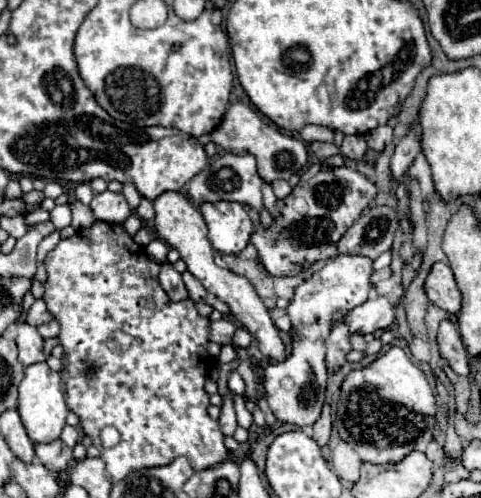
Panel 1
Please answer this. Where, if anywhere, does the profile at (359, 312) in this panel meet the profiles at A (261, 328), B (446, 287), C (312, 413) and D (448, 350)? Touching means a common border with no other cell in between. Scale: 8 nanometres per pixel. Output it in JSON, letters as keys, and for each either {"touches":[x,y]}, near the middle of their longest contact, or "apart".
{"A":"apart","B":"apart","C":{"touches":[353,308]},"D":"apart"}

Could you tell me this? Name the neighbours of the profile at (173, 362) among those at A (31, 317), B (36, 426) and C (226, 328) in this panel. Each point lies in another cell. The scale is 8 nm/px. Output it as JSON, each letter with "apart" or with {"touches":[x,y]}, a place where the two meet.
{"A":{"touches":[47,308]},"B":{"touches":[63,391]},"C":{"touches":[209,331]}}

